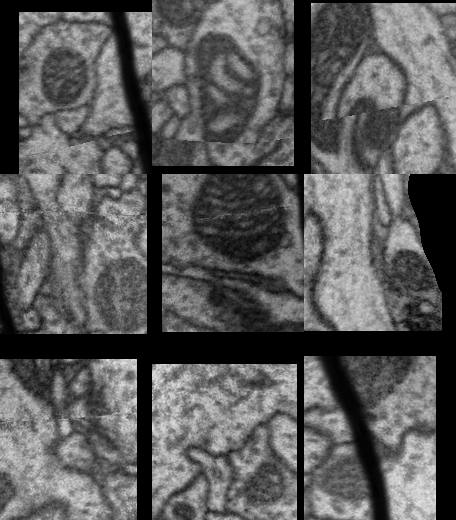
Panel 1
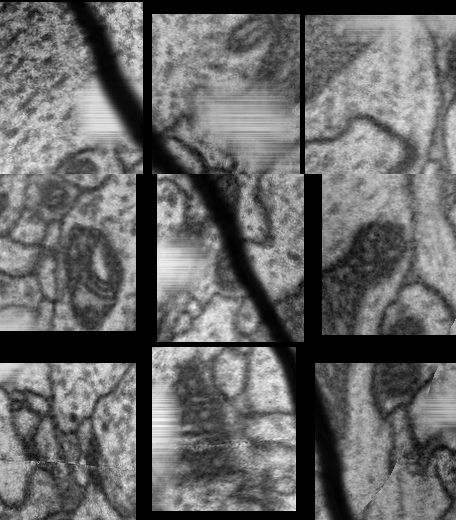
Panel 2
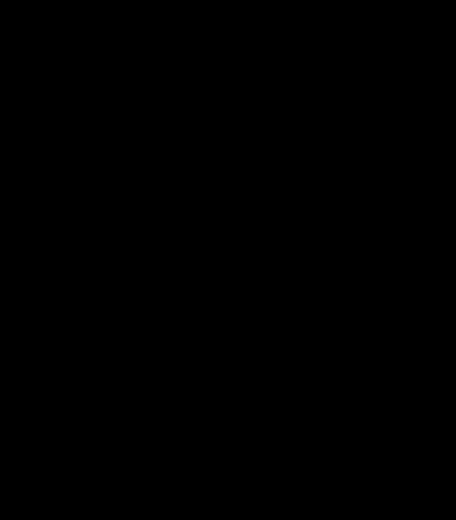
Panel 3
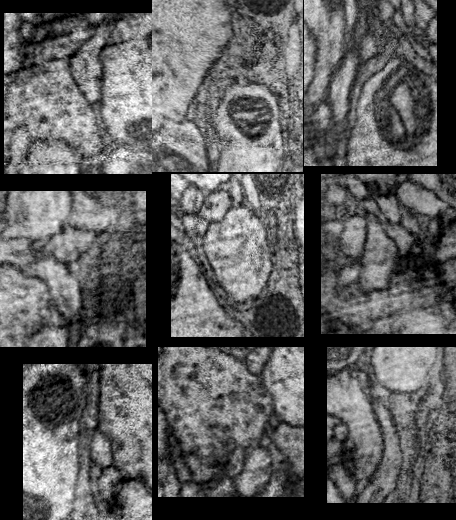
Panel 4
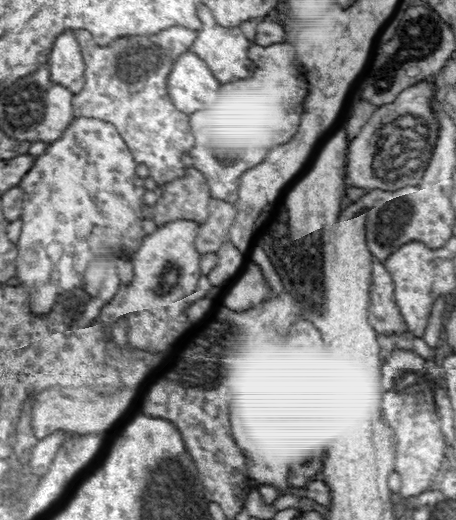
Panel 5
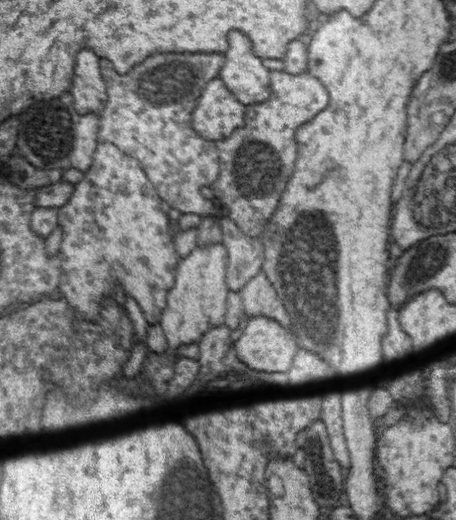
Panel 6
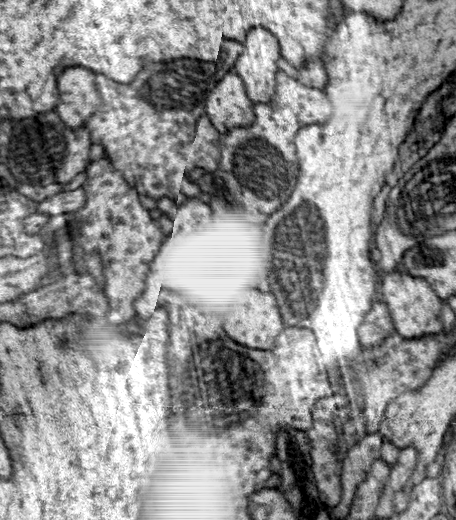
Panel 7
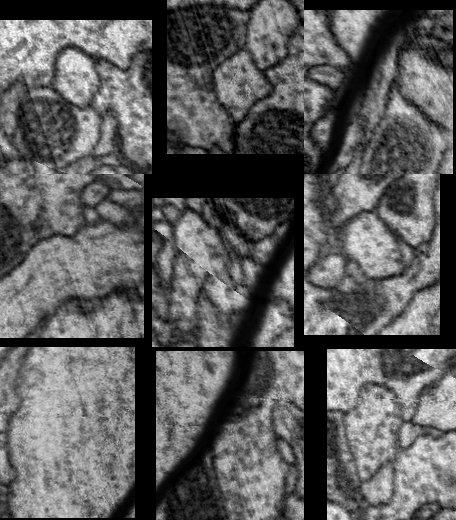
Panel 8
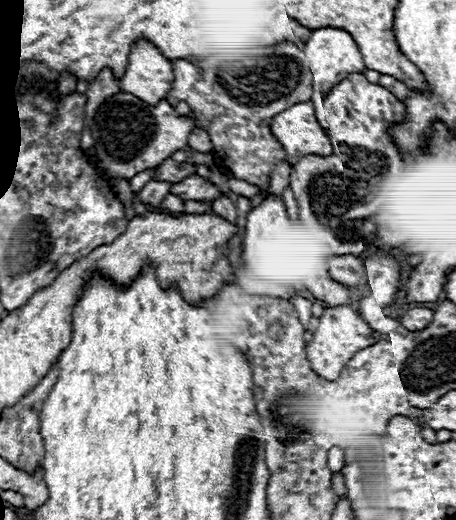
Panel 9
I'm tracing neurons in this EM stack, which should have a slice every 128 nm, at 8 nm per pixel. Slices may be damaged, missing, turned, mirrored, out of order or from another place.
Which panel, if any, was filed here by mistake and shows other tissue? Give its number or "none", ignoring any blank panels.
4

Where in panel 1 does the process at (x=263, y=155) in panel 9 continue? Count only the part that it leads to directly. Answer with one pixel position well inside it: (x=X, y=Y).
(x=263, y=491)

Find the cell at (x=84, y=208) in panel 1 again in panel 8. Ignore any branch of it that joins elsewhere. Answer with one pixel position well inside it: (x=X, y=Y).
(x=328, y=274)

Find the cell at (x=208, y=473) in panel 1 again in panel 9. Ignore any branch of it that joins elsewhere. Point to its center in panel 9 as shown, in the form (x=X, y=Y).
(x=150, y=75)

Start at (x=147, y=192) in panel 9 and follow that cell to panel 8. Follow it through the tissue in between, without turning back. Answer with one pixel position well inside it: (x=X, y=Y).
(x=96, y=193)

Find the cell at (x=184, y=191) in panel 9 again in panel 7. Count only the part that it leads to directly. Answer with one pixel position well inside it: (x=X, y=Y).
(x=66, y=202)

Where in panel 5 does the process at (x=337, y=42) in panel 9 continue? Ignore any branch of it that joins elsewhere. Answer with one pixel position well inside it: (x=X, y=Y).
(x=224, y=49)

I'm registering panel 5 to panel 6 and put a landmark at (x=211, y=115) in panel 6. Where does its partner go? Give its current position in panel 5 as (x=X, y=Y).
(x=194, y=88)

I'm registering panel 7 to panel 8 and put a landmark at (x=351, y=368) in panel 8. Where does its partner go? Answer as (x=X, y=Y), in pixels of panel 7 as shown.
(x=317, y=382)

